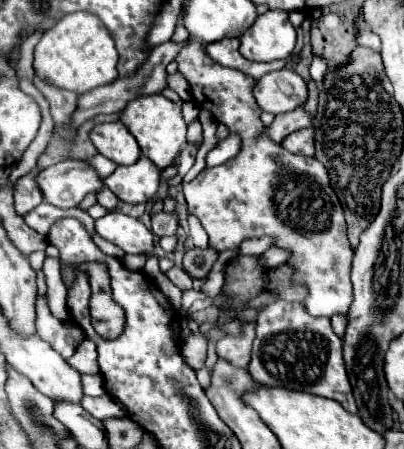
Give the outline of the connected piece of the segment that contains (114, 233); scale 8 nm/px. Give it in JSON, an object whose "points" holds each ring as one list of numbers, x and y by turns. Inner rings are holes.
{"points":[[107,212,95,222,95,230,125,254,151,254,155,246,151,230,147,230,141,220,121,212]]}

